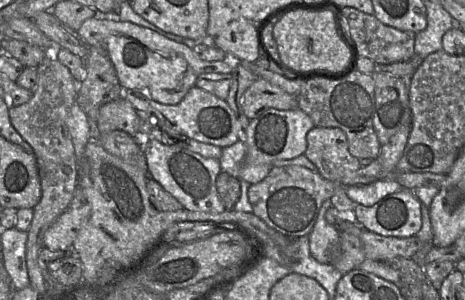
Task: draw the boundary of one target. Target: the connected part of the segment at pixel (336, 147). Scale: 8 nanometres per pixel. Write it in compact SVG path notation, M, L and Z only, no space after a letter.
M315 126L307 133L306 139L307 148L304 155L317 167L317 172L323 178L340 182L361 168L359 159L350 154L346 134L341 129Z

